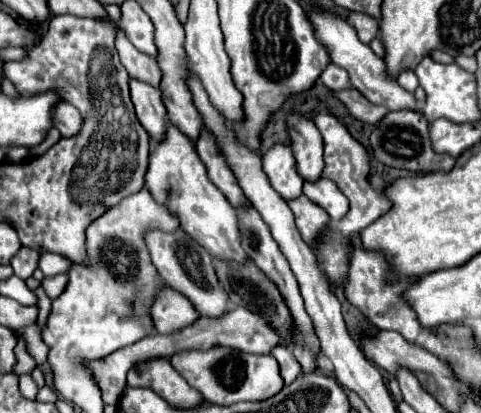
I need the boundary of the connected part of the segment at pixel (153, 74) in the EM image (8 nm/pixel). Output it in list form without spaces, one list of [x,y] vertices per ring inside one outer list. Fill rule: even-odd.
[[[123,30],[117,32],[117,52],[121,56],[121,64],[127,68],[129,76],[141,82],[147,82],[155,88],[161,84],[161,68],[155,56],[147,56],[139,52],[125,36]]]

